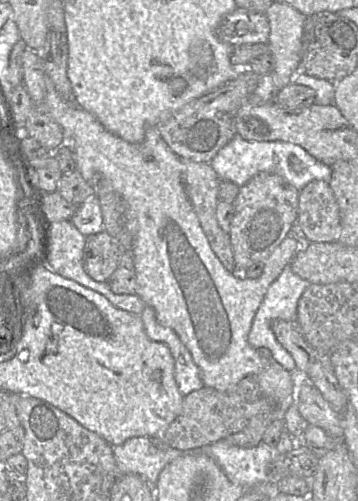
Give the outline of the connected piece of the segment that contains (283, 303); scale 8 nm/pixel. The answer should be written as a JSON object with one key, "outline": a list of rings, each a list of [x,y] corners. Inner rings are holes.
{"outline":[[[290,264],[285,266],[278,278],[269,286],[253,319],[251,330],[248,335],[248,342],[253,348],[259,349],[265,347],[269,349],[274,360],[290,372],[296,370],[296,362],[292,355],[278,342],[271,325],[276,319],[282,319],[288,322],[296,321],[298,301],[310,284],[310,282],[295,274]]]}

